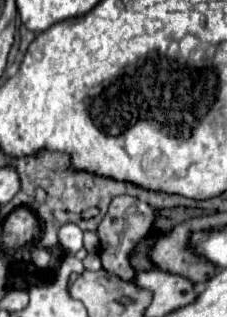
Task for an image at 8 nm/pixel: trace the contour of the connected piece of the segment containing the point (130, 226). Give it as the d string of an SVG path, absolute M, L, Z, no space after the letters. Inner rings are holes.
M115 197L109 205L109 213L107 217L101 221L99 225L99 239L101 239L101 249L99 249L99 257L103 261L103 267L109 273L119 275L125 281L131 281L135 277L135 269L129 263L131 251L135 249L135 245L153 229L155 225L155 213L149 205L133 199L133 197Z

